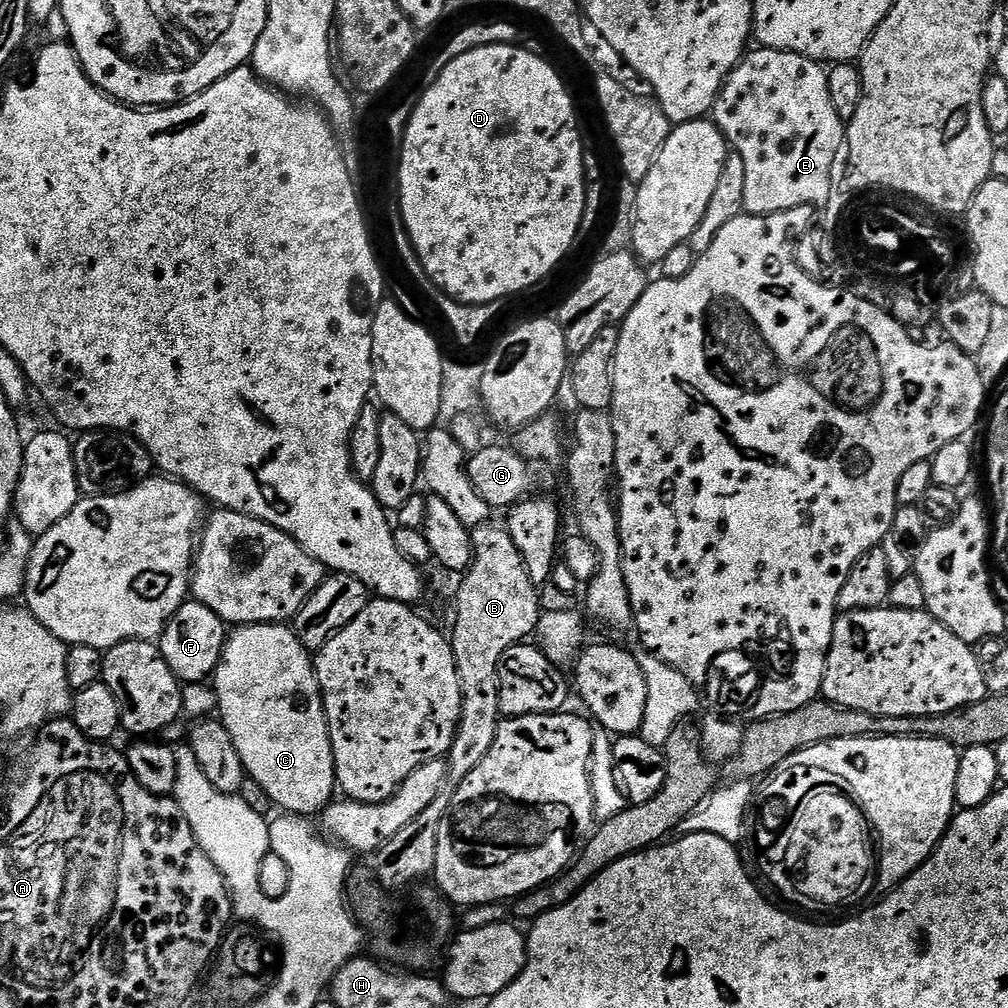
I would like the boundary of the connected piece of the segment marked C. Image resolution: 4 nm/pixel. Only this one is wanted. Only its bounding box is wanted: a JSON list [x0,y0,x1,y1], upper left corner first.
[214,622,338,818]

